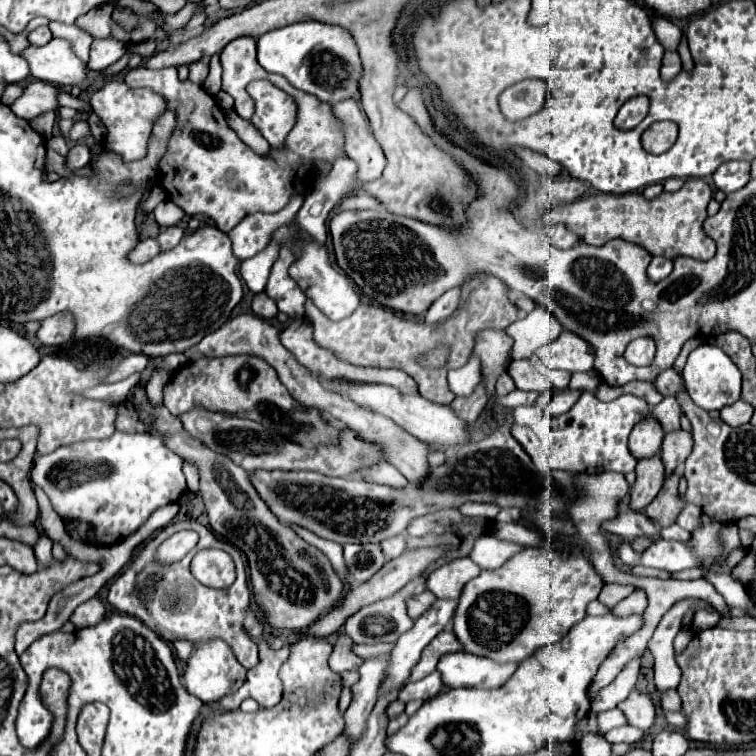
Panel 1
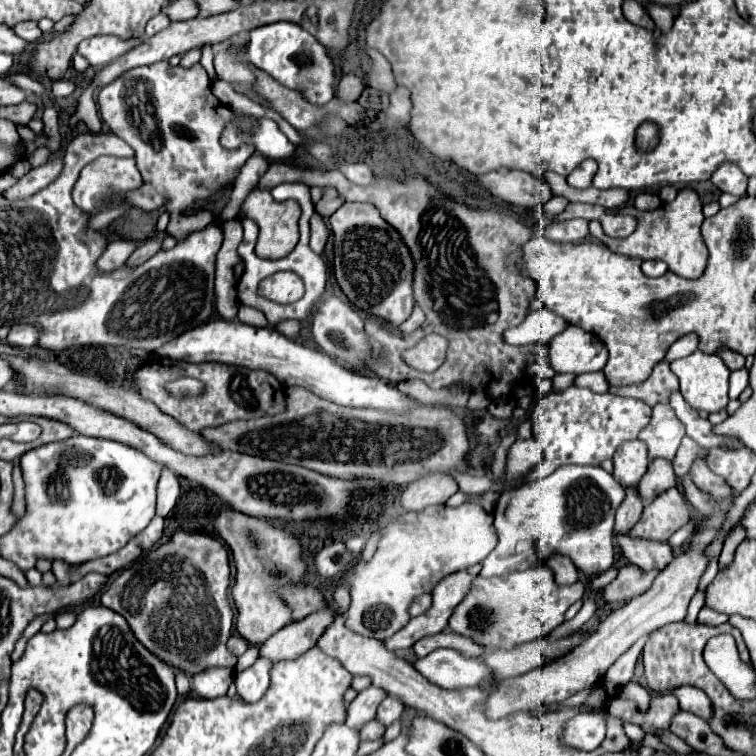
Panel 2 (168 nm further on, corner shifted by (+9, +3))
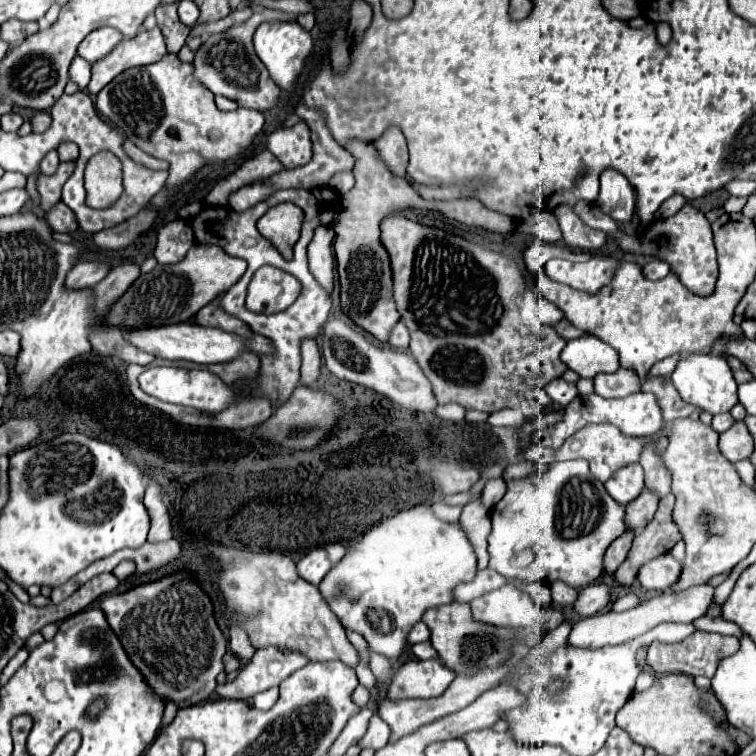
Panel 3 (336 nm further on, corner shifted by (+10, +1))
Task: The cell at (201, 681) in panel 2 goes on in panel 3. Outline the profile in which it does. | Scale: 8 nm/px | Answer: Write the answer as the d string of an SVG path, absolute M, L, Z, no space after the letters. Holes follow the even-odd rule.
M277 646L261 648L243 666L237 678L233 682L219 684L215 688L215 694L219 698L249 700L253 694L281 684L281 680L303 668L307 662L309 658L305 658L305 654L297 650L281 650Z

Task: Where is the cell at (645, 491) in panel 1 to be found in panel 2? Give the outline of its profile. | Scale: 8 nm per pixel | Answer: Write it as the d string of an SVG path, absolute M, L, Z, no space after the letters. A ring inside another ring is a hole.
M560 466L550 476L508 490L496 500L494 528L498 532L498 544L488 554L488 558L484 558L480 576L490 578L510 574L514 570L528 570L530 566L546 564L548 558L554 554L570 558L584 576L602 574L614 562L614 534L630 534L638 518L642 516L642 508L644 504L640 502L636 490L624 490L614 480L614 476L600 466ZM540 540L542 558L538 554Z

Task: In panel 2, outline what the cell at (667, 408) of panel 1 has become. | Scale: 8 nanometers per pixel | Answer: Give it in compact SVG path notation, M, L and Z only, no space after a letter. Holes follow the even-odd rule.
M658 404L652 410L650 424L640 432L638 438L648 446L650 460L664 458L668 462L674 462L684 436L684 426L676 418L674 410L668 404Z

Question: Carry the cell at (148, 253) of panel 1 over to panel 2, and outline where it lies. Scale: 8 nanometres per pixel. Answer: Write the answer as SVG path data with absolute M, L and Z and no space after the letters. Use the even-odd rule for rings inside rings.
M116 240L116 242L108 244L108 248L102 252L102 256L96 262L98 270L112 272L112 270L120 268L126 262L126 258L134 252L134 248L136 248L134 242L128 242L128 240Z

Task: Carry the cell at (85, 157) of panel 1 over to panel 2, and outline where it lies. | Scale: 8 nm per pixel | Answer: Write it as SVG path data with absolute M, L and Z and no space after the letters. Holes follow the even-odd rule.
M54 156L50 158L44 166L30 170L26 176L22 176L12 188L8 188L6 192L2 192L4 198L10 200L22 200L22 198L30 198L34 196L38 190L46 188L62 170L62 158Z

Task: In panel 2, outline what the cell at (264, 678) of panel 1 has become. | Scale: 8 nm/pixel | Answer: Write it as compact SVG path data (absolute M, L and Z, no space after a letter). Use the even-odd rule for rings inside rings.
M258 658L250 668L238 672L234 678L238 686L238 696L246 702L258 702L270 688L270 662Z

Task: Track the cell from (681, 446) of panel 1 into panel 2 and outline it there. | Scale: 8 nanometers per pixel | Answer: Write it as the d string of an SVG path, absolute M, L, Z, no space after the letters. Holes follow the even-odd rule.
M654 460L648 466L648 472L638 482L636 492L642 498L644 504L650 504L656 496L660 496L664 490L672 488L676 484L676 474L666 460Z

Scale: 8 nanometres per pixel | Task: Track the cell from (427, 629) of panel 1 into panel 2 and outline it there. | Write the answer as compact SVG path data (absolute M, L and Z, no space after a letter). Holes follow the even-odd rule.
M376 686L362 690L348 706L346 724L354 726L354 730L362 730L362 726L376 716L376 708L384 698L386 698L386 692Z

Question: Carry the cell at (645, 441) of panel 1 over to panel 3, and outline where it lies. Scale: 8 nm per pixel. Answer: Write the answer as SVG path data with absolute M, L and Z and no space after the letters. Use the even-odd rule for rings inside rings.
M627 464L627 466L619 468L605 482L605 488L621 504L627 504L633 498L637 498L643 490L643 468L641 468L641 464Z

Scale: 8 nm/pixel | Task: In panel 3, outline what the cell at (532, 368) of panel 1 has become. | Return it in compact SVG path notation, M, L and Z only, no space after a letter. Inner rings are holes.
M551 380L547 386L545 386L549 398L563 406L563 404L569 404L569 400L573 400L573 396L577 396L577 388L575 384L571 382L565 382L565 380Z

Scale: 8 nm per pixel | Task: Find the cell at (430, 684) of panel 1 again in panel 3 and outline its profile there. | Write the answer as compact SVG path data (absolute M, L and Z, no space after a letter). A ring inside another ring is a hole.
M377 714L371 718L369 722L369 728L365 732L365 736L361 738L359 746L361 748L383 748L387 742L389 742L389 736L391 736L391 728L389 724L385 724L381 718L377 718Z

